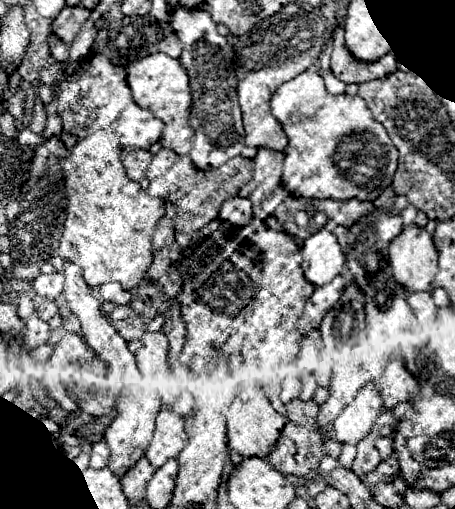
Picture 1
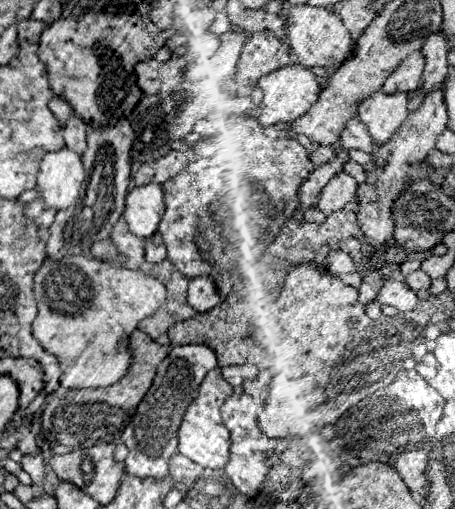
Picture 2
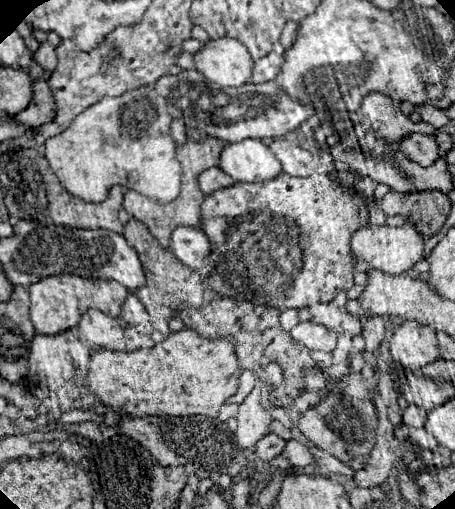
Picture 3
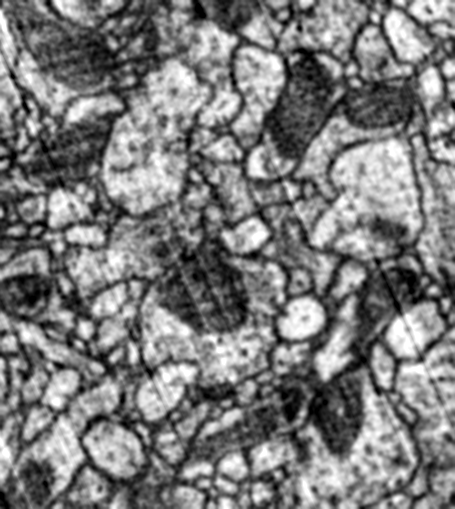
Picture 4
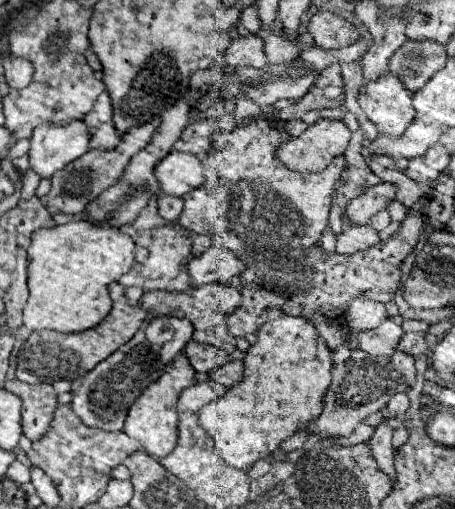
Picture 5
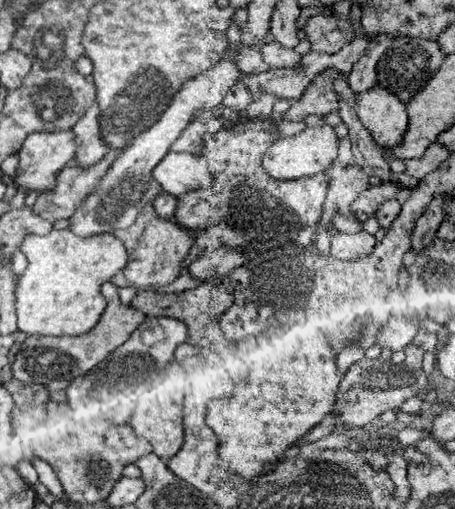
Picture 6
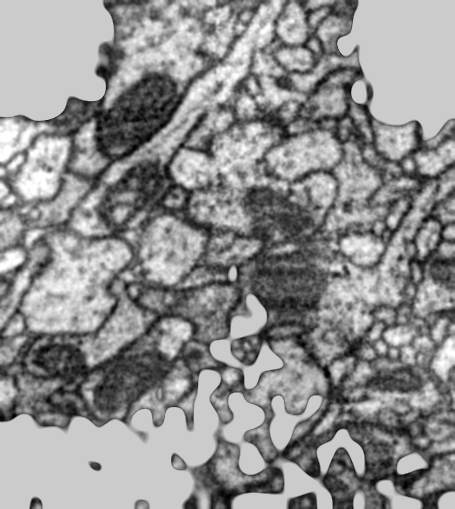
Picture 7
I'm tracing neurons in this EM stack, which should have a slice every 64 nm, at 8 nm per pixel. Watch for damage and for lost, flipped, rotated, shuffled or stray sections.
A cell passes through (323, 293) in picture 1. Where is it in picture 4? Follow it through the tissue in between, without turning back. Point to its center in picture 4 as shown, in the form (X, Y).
(285, 356)

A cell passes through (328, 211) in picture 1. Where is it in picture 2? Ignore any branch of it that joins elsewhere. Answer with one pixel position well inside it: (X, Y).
(106, 249)

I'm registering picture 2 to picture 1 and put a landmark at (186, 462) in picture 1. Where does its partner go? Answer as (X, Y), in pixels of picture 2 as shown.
(371, 86)

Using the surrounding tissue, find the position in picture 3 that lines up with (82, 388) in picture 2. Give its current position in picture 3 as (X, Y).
(51, 165)

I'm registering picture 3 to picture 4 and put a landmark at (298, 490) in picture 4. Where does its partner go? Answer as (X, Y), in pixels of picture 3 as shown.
(412, 87)

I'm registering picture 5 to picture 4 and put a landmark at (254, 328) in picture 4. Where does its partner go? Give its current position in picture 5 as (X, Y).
(220, 177)

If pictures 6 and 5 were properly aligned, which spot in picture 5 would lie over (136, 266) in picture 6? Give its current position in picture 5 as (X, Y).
(143, 264)

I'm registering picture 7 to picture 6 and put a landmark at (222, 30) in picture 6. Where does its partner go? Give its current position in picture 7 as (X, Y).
(229, 28)

